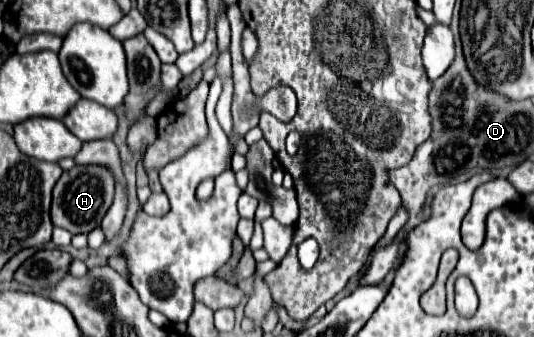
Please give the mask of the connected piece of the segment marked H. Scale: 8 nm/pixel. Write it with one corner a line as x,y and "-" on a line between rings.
75,166
69,172
63,172
59,182
53,188
51,202
51,220
53,226
65,228
71,234
89,234
97,226
101,226
103,216
113,204
113,176
105,172
101,166

